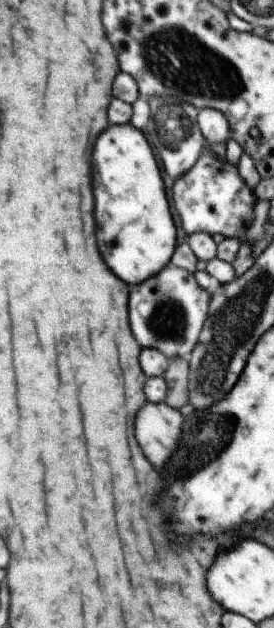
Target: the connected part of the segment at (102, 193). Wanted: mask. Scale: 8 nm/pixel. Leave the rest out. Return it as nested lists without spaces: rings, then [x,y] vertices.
[[[130,123],[111,125],[111,129],[107,129],[107,133],[103,133],[103,137],[95,143],[91,167],[97,245],[103,261],[129,285],[157,276],[174,257],[177,229],[165,195],[161,171],[147,139]]]

